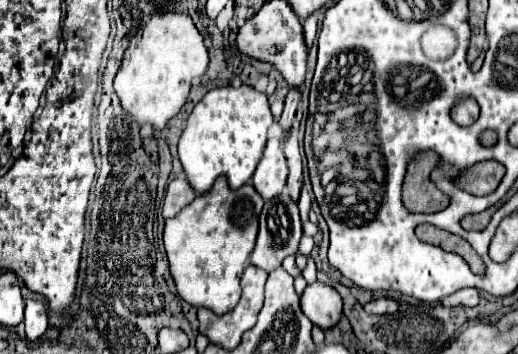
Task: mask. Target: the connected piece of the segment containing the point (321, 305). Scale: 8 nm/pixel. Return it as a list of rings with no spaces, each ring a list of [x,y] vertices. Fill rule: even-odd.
[[[314,281],[304,289],[300,305],[306,317],[322,329],[334,327],[342,313],[342,297],[334,287],[322,281]]]

